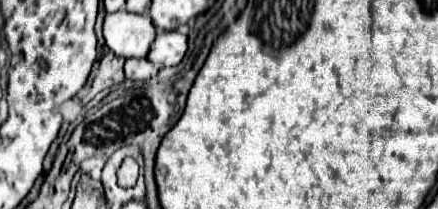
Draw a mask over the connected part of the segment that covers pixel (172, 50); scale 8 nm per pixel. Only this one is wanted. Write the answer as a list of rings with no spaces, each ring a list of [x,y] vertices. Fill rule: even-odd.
[[[167,31],[157,35],[147,59],[159,67],[179,65],[187,53],[187,35],[179,31]]]

